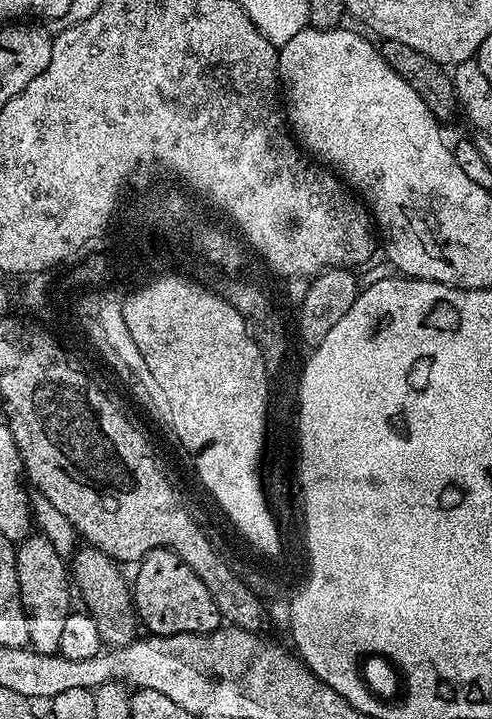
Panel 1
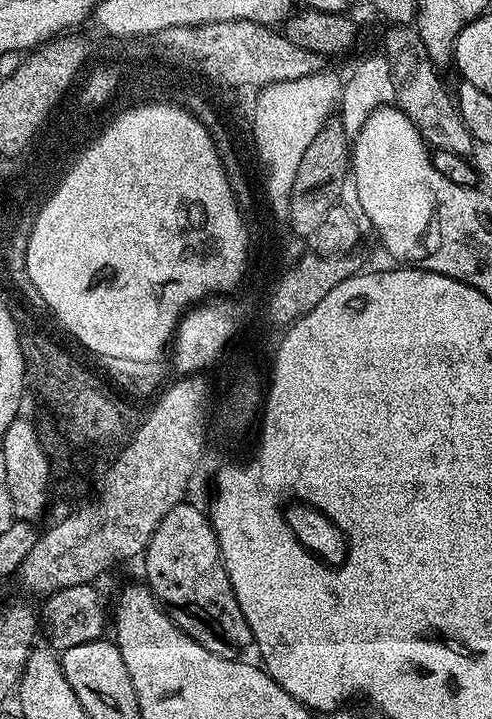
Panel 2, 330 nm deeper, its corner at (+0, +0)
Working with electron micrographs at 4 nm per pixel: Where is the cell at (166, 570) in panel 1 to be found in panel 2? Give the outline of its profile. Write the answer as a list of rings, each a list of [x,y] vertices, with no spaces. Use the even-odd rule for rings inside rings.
[[[181,502],[162,518],[162,522],[154,530],[142,557],[146,587],[160,601],[170,619],[182,629],[194,642],[206,646],[214,654],[227,660],[235,660],[245,655],[247,648],[253,647],[252,631],[242,614],[242,606],[238,606],[238,598],[230,586],[230,578],[224,569],[220,557],[220,547],[209,513],[203,507],[196,507],[189,502]]]

